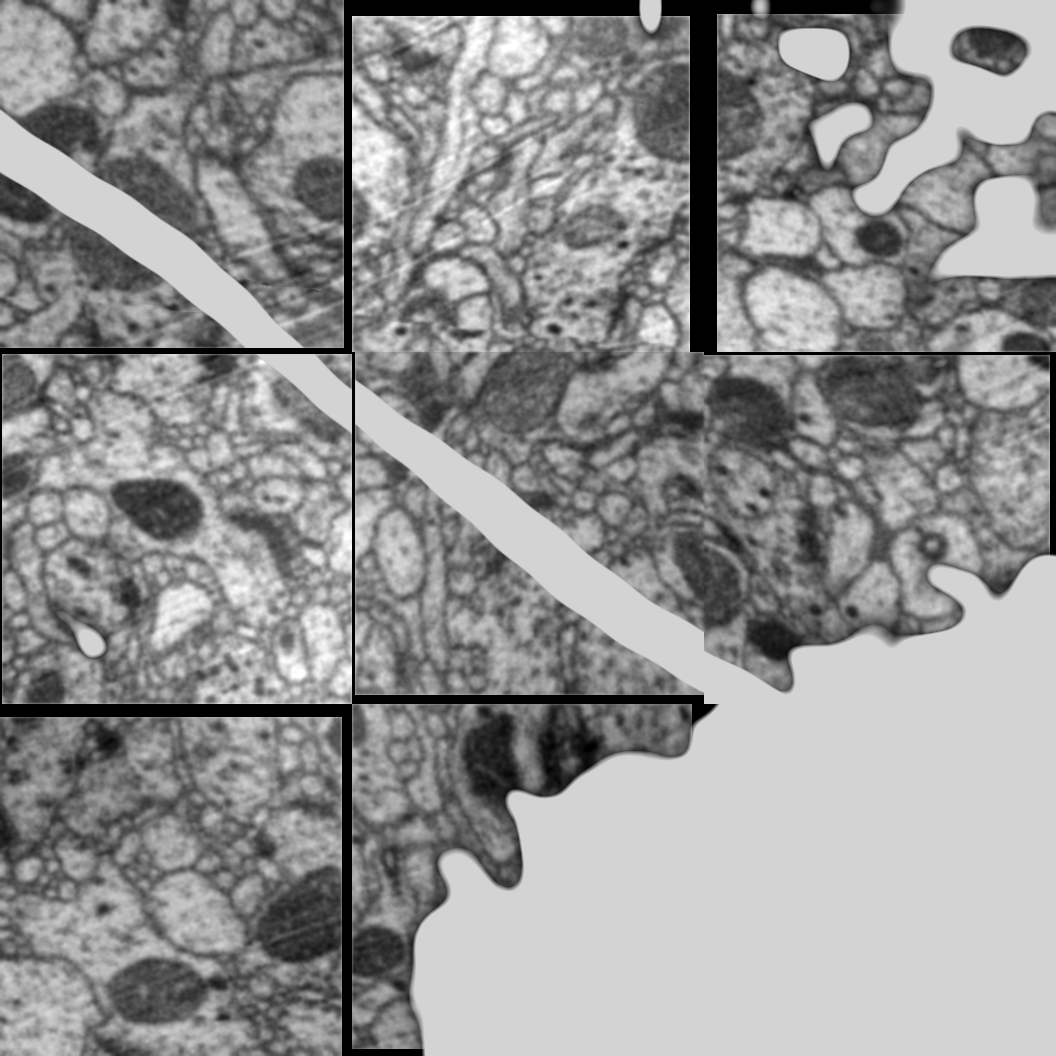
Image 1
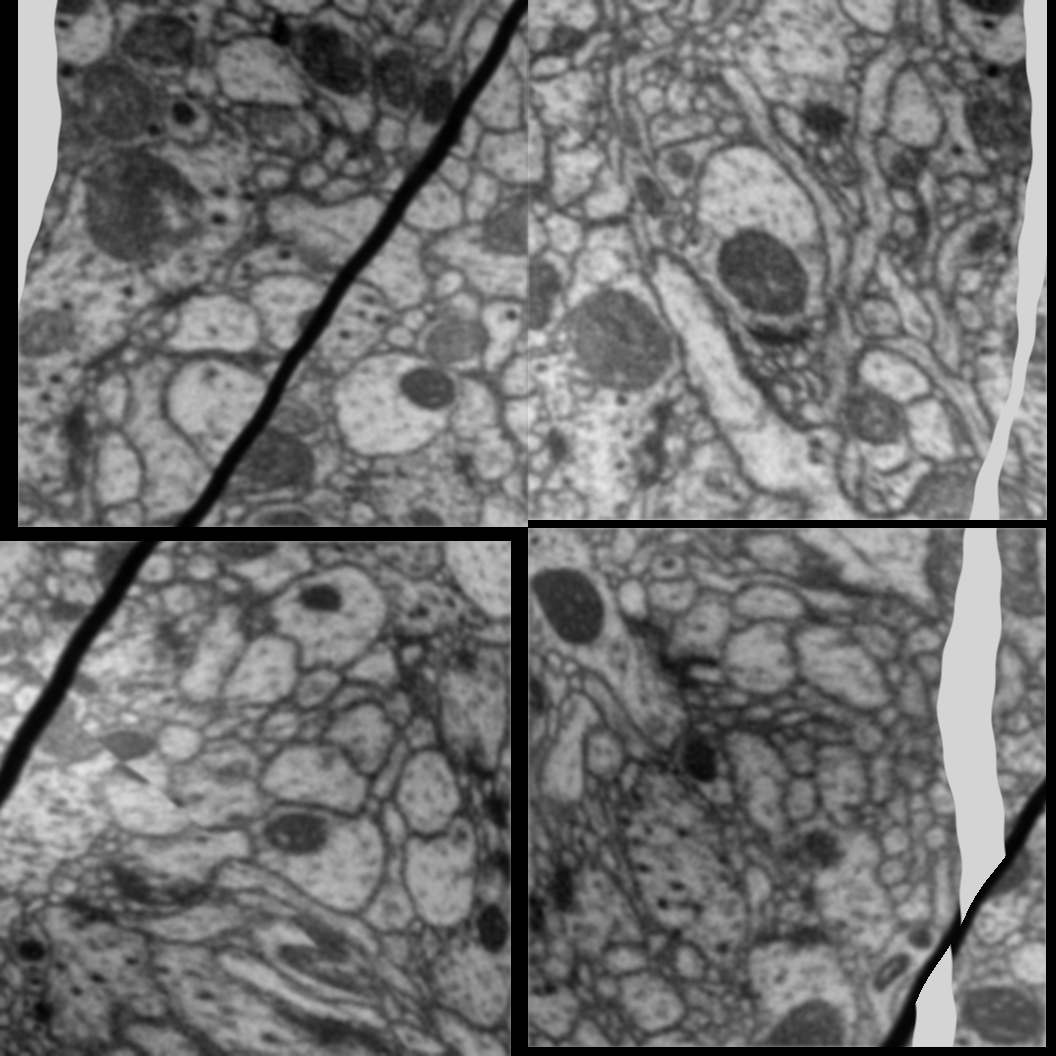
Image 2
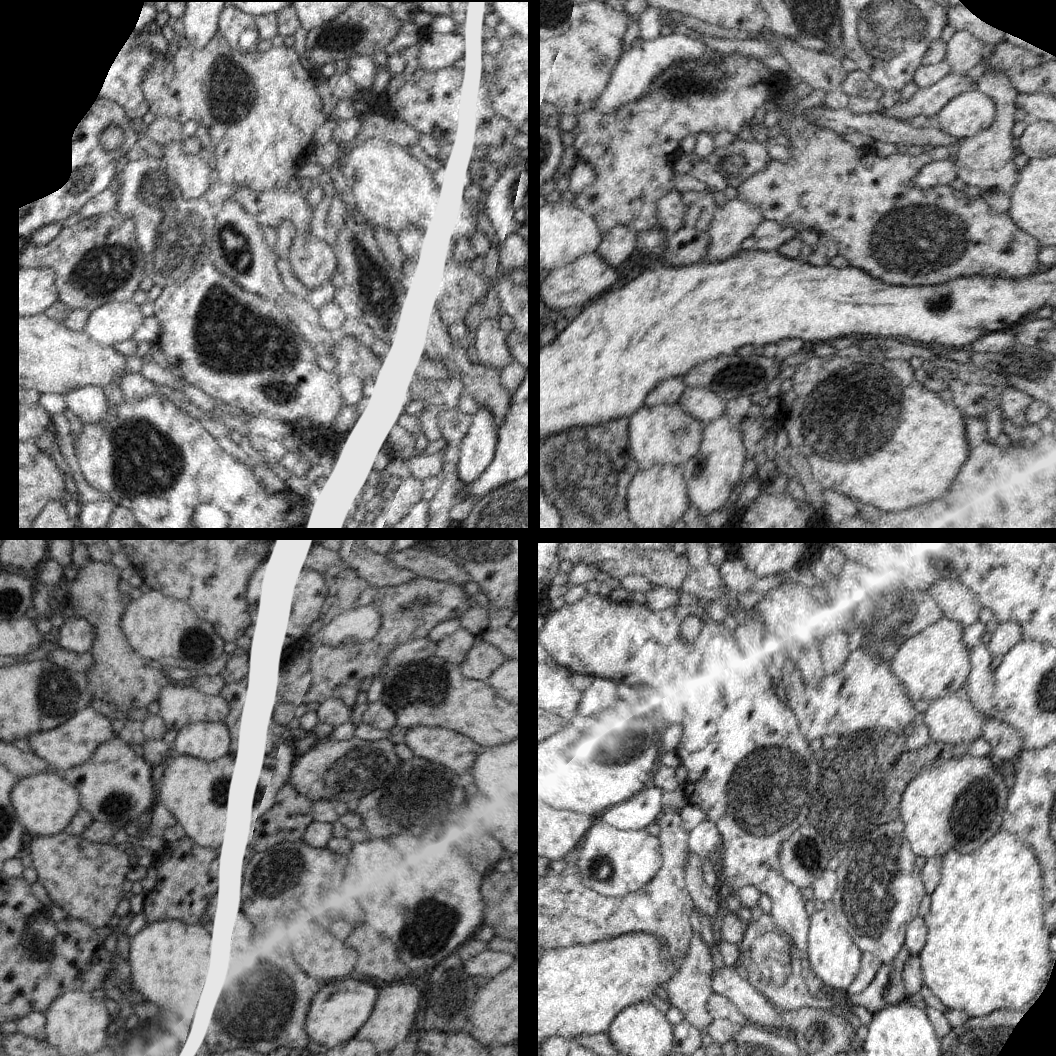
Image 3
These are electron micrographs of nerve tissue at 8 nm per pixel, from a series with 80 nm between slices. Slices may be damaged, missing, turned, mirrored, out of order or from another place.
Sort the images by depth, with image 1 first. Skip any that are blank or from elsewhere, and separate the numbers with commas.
1, 2, 3

